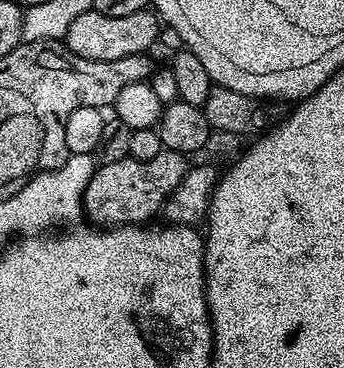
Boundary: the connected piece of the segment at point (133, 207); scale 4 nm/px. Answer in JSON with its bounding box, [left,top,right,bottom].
[82,150,190,226]

